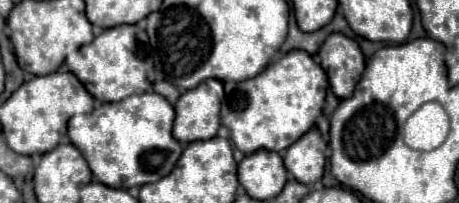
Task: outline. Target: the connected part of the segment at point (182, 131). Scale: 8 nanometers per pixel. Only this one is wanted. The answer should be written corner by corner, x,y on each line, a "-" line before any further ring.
204,80
200,86
186,90
174,104
176,120
172,136
180,142
210,140
220,128
220,104
224,88
220,80

